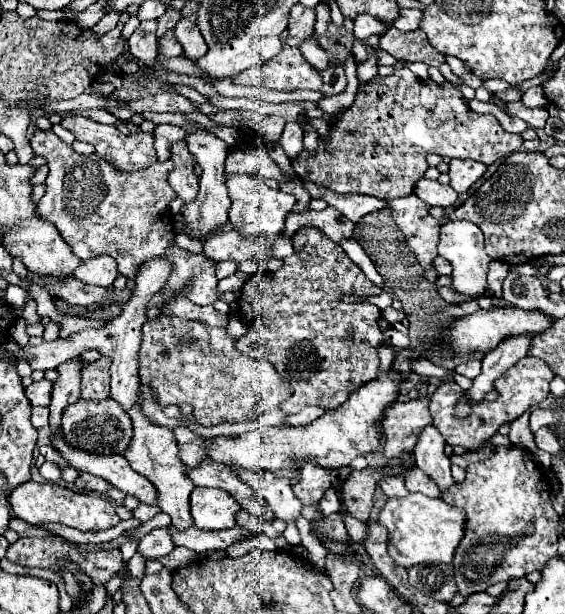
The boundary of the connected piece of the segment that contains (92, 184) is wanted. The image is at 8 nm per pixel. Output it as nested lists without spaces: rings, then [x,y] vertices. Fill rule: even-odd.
[[[36,129],[34,137],[30,139],[30,145],[36,155],[44,155],[48,159],[48,169],[50,169],[50,173],[46,177],[46,193],[38,201],[38,211],[46,221],[50,221],[60,231],[62,239],[72,247],[74,255],[78,259],[86,261],[90,257],[110,255],[118,263],[118,273],[124,275],[126,279],[134,279],[134,277],[138,277],[138,273],[146,261],[164,257],[172,263],[172,271],[170,271],[170,277],[166,279],[166,285],[160,289],[160,297],[170,297],[170,295],[180,293],[180,297],[190,299],[196,305],[212,305],[216,299],[224,299],[226,303],[232,303],[240,297],[238,291],[228,291],[224,295],[218,295],[216,265],[208,257],[184,251],[174,243],[176,231],[174,231],[174,221],[172,221],[172,213],[170,213],[170,201],[176,197],[176,193],[168,183],[168,173],[174,169],[172,159],[168,159],[164,163],[158,161],[156,165],[152,165],[144,171],[122,173],[122,171],[112,169],[112,165],[108,165],[96,153],[92,153],[92,155],[76,153],[72,149],[72,145],[66,145],[64,141],[60,141],[60,137],[54,135],[52,131]]]

